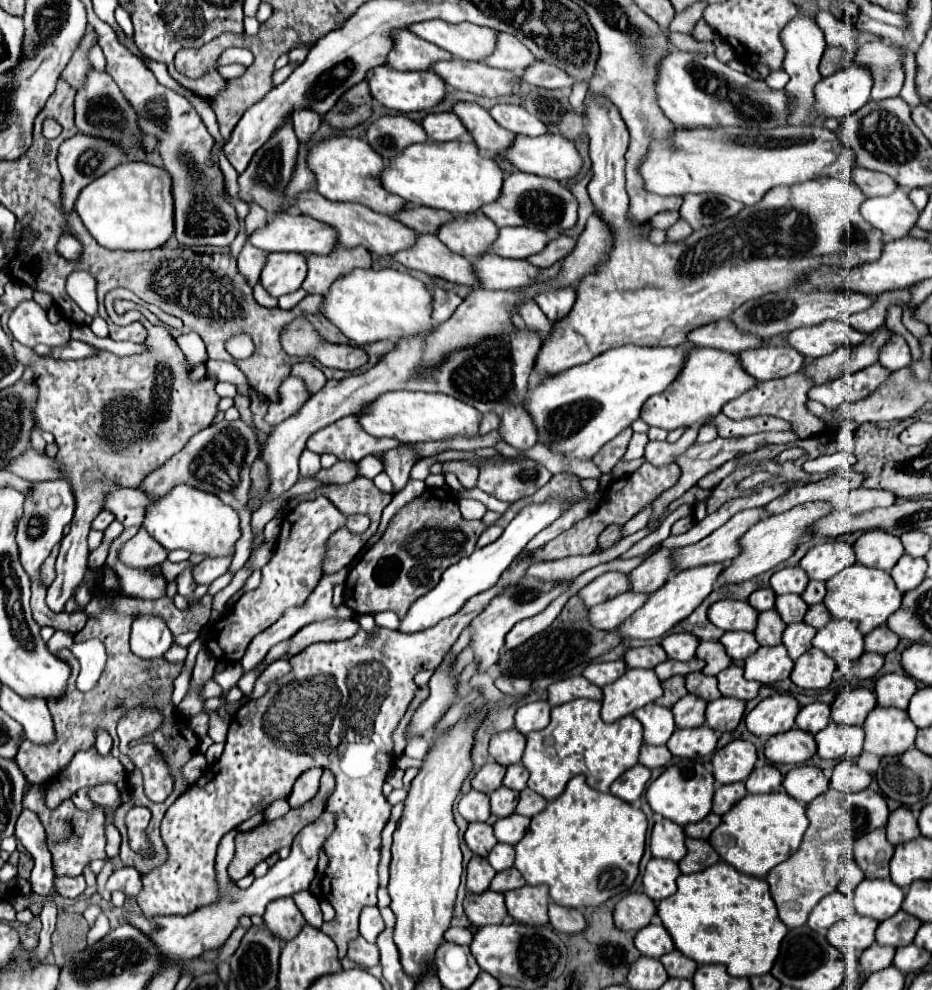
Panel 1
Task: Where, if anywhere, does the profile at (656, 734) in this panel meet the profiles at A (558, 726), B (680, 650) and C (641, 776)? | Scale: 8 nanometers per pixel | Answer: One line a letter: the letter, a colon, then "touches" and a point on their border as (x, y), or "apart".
A: touches (641, 725)
B: apart
C: apart

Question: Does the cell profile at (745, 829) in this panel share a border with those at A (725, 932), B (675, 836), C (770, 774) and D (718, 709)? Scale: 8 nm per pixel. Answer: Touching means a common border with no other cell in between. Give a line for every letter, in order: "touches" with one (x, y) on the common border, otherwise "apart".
A: touches (740, 871)
B: apart
C: touches (765, 793)
D: apart

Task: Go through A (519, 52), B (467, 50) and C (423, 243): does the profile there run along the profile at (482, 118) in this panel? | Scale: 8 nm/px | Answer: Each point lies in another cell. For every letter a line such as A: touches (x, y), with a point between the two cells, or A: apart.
A: apart
B: apart
C: apart

